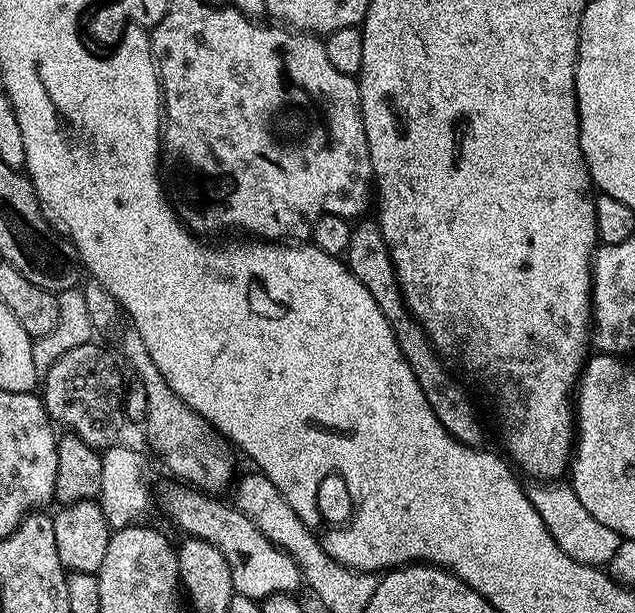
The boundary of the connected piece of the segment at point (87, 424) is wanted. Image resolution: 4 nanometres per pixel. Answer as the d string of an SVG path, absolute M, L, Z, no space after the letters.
M89 341L78 345L78 349L70 349L70 353L62 353L62 357L58 357L58 361L54 361L54 365L50 365L50 369L42 375L42 402L48 418L53 424L60 426L61 423L65 432L78 436L82 441L86 441L86 445L97 449L113 446L119 440L116 438L120 435L120 426L126 423L124 413L126 384L124 385L124 375L120 372L121 364L117 356L113 355L106 348L99 347L96 341Z

